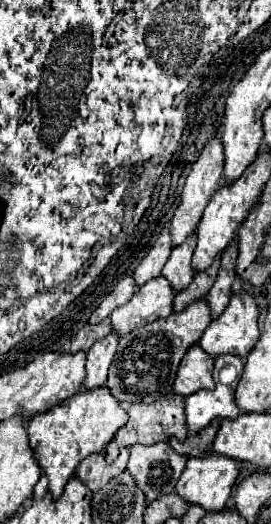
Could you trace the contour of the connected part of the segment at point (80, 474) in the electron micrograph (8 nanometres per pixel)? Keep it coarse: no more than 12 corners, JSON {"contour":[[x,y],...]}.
{"contour":[[127,449],[113,465],[105,455],[81,461],[75,475],[91,493],[125,471]]}

